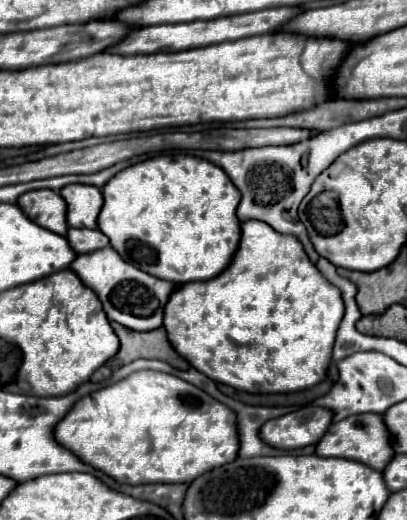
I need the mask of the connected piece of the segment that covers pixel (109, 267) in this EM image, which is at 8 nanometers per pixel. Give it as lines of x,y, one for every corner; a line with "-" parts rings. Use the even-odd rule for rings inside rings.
103,247
103,251
93,251
91,255
77,255
69,267
87,287
99,295
111,321
117,321
133,331
151,331
147,327
157,329
163,325
163,307
167,305
167,299
173,291
171,281
155,279
153,275
147,275
145,271
125,263
113,247

